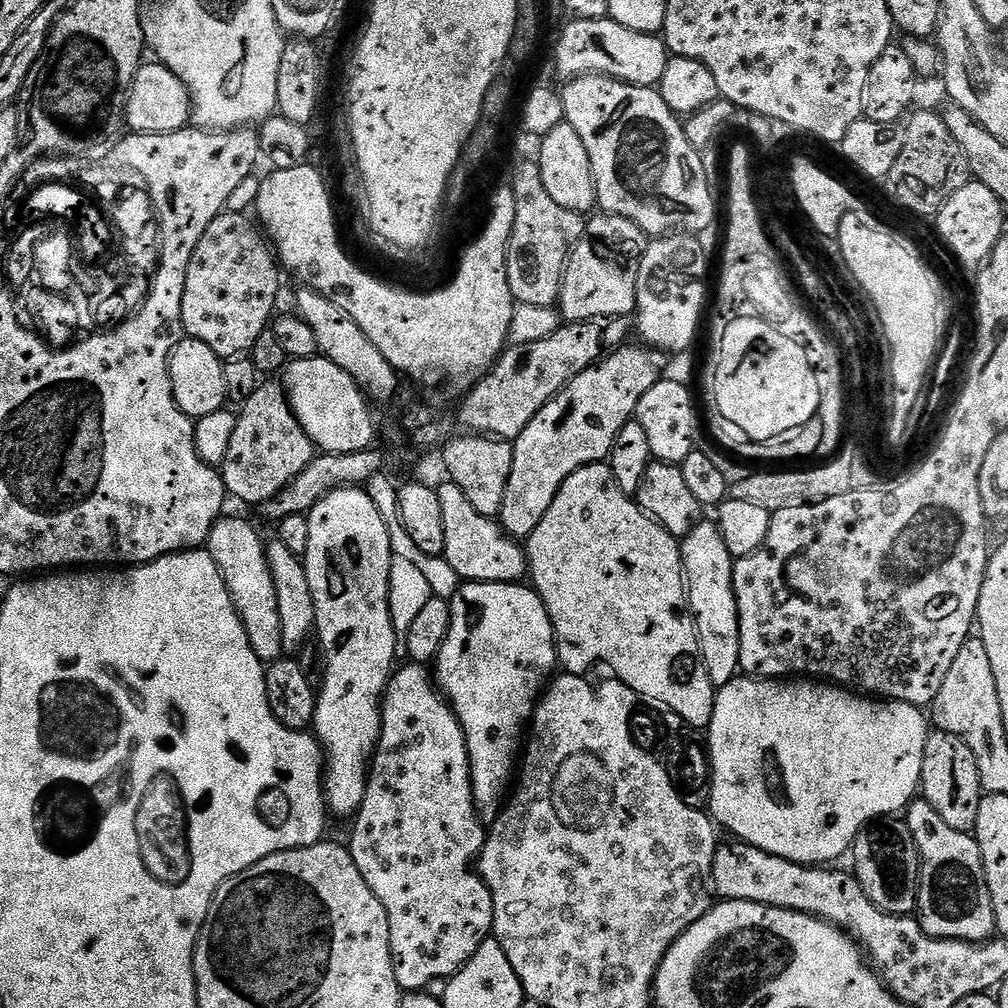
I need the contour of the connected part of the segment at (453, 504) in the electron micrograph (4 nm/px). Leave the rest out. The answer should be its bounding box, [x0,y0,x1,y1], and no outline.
[434,474,516,582]

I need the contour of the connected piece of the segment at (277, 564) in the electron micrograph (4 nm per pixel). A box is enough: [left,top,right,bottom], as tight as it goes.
[242,506,312,642]

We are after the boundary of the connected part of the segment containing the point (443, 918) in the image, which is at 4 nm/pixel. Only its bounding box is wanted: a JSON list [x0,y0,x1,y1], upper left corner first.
[350,658,497,994]

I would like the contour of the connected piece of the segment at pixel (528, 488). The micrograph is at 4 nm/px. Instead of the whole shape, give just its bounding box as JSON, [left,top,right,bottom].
[494,354,654,541]

